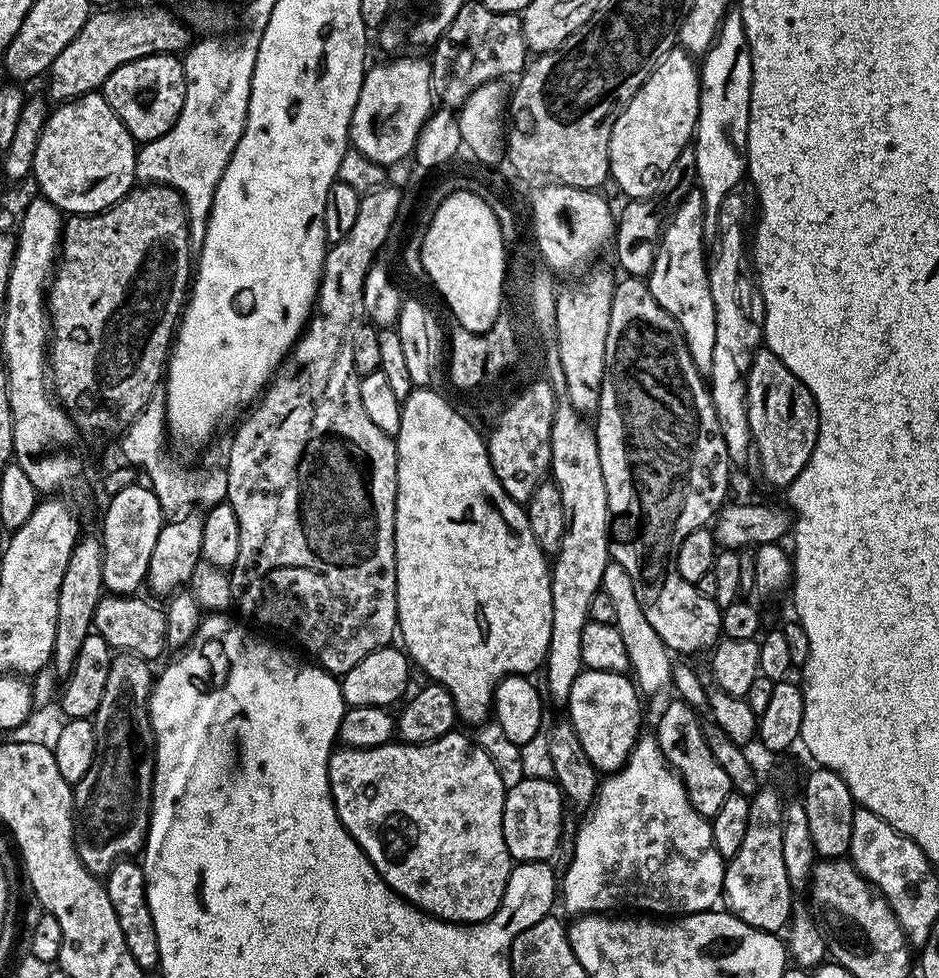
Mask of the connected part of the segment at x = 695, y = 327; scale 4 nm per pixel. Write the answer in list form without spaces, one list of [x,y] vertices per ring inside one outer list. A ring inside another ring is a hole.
[[[693,190],[667,217],[660,233],[654,266],[648,272],[646,283],[658,306],[662,306],[662,310],[669,312],[678,322],[694,366],[702,374],[708,374],[714,362],[715,308],[704,245],[704,203],[699,190]]]

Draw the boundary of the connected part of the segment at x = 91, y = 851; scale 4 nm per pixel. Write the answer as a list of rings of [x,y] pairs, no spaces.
[[[132,652],[119,653],[113,659],[106,691],[94,717],[96,757],[90,770],[74,785],[78,858],[97,878],[107,877],[119,860],[135,857],[148,836],[154,767],[152,723],[148,717],[148,700],[154,683],[152,668],[149,661]]]

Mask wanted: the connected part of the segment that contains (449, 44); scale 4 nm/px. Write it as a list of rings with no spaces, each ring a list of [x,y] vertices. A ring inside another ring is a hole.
[[[465,2],[431,49],[432,95],[445,109],[459,109],[483,83],[515,77],[529,60],[530,49],[517,13],[492,12],[482,2]]]

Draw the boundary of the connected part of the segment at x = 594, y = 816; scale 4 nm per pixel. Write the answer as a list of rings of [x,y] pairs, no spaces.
[[[641,735],[620,771],[601,779],[596,799],[585,816],[588,817],[576,832],[576,845],[564,872],[564,884],[562,880],[558,888],[569,917],[616,914],[619,908],[637,908],[640,914],[679,918],[717,907],[724,890],[726,862],[714,846],[709,817],[694,810],[684,783],[666,762],[655,735]]]

